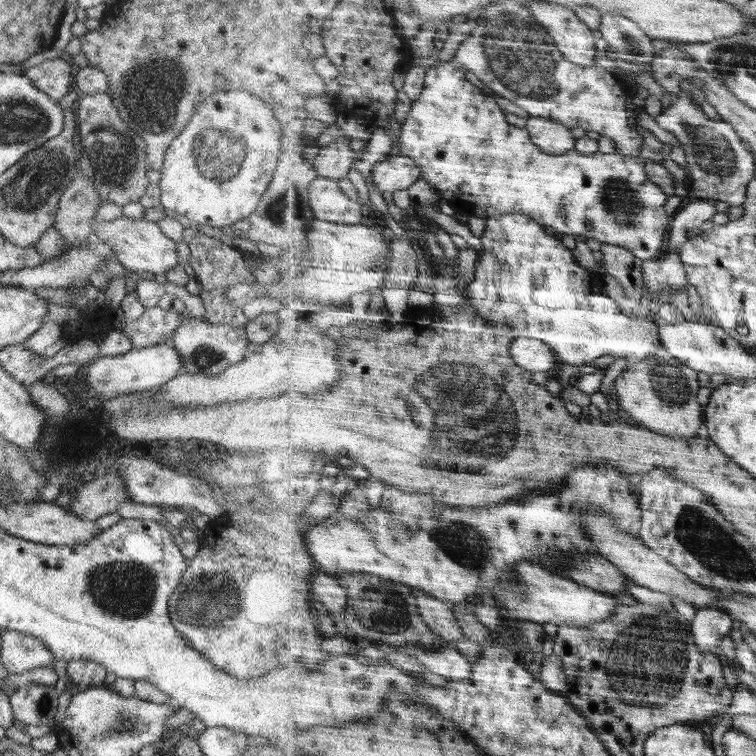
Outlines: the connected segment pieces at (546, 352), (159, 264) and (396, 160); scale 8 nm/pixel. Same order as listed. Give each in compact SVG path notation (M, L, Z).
M519 337L510 351L520 366L532 372L546 372L561 363L558 353L542 340Z
M122 216L114 222L98 222L93 239L110 243L114 247L115 256L120 263L126 269L131 269L142 276L153 277L180 266L180 258L175 249L176 243L164 235L162 229L153 221L142 218L130 220L130 218Z
M398 155L392 159L388 158L378 162L372 180L376 182L376 188L382 193L398 192L398 190L406 190L422 179L424 172L420 168L420 164L416 162L416 158L408 155Z

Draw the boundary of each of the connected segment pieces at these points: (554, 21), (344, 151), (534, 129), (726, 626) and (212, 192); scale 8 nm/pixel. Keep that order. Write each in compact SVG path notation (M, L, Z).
M534 1L526 4L532 10L532 14L536 16L538 22L546 26L560 50L568 57L568 60L588 67L596 65L598 51L593 28L579 17L575 9L550 1Z
M347 135L312 153L319 176L338 180L352 172L357 156L357 152L352 150L352 138Z
M531 116L527 129L532 140L548 154L566 154L576 148L579 140L572 127L551 118Z
M720 604L699 609L697 616L692 619L692 626L700 650L717 652L724 638L732 632L732 624L734 618L720 608Z
M216 90L214 93L208 95L194 111L194 114L190 117L188 124L184 127L184 130L170 143L168 150L164 156L164 164L160 168L161 179L159 182L161 197L160 204L164 207L164 210L174 210L178 214L186 216L193 224L200 226L207 224L208 226L214 226L216 228L222 228L223 226L232 226L235 222L242 219L247 219L252 212L258 208L260 204L260 198L264 196L268 184L272 182L272 177L276 170L277 162L280 158L280 154L287 145L288 141L292 138L299 139L299 131L301 129L302 121L292 111L280 111L275 107L269 106L262 99L256 95L244 90L230 90L220 91Z

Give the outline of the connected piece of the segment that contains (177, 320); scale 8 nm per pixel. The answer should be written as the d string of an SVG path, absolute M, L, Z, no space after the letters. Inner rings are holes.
M158 306L148 307L138 320L127 320L127 326L120 332L132 340L133 348L144 348L169 342L184 322L182 313L163 310Z

